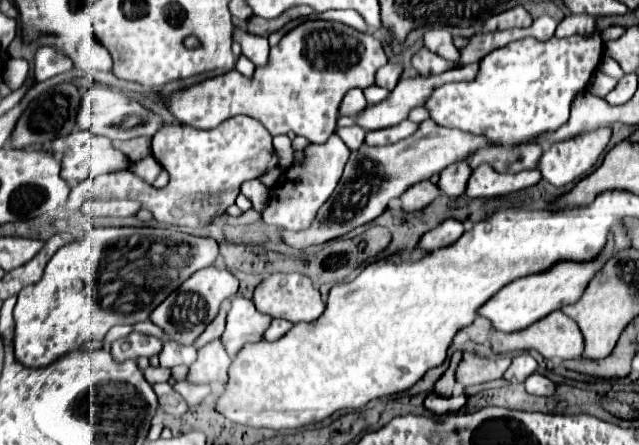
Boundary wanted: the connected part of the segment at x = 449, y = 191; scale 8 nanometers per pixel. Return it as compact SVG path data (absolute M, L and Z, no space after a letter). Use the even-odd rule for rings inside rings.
M461 161L461 163L453 163L449 165L447 169L443 169L441 173L441 179L439 179L439 187L445 195L449 197L459 197L465 193L465 187L467 187L467 179L471 175L471 167L467 165L467 161Z

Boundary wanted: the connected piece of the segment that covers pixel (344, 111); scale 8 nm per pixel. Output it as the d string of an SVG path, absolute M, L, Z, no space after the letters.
M349 89L341 101L341 107L339 107L339 115L351 115L351 117L357 117L363 109L367 107L365 103L365 97L363 97L363 91L361 89Z

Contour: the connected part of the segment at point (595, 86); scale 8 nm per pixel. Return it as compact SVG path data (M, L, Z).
M601 69L595 71L595 77L591 77L591 85L587 87L591 93L595 93L597 97L605 97L613 87L617 85L617 79L615 77L609 77L605 75Z

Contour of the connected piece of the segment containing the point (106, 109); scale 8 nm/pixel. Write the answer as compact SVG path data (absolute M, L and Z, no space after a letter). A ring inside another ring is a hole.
M91 87L83 93L81 107L77 113L77 127L87 129L95 135L103 135L109 139L133 139L133 137L153 137L155 131L163 125L163 119L151 111L147 111L139 101L129 99L125 93L109 89L109 87Z

